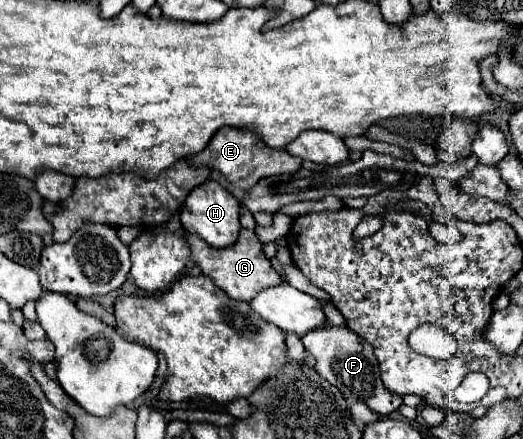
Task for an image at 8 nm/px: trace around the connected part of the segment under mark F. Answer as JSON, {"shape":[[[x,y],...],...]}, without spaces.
{"shape":[[[324,327],[324,329],[310,331],[302,337],[302,343],[306,351],[314,357],[316,371],[326,381],[330,381],[340,391],[344,391],[346,397],[366,403],[374,413],[380,413],[380,415],[390,415],[402,405],[402,397],[386,391],[386,387],[382,385],[380,369],[378,369],[378,361],[374,357],[372,345],[360,339],[348,327]]]}

